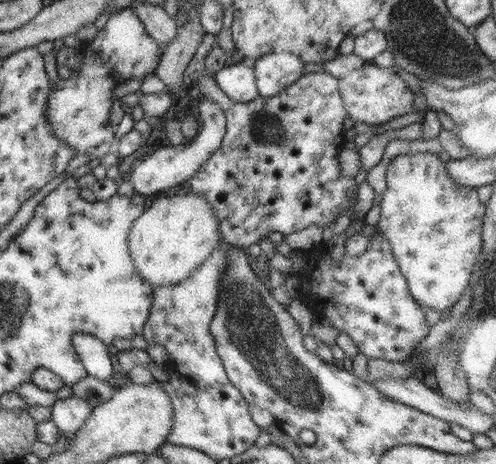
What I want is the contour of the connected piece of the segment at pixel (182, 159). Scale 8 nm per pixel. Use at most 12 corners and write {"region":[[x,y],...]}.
{"region":[[200,102],[186,145],[162,146],[125,177],[140,195],[182,188],[220,148],[224,110]]}

